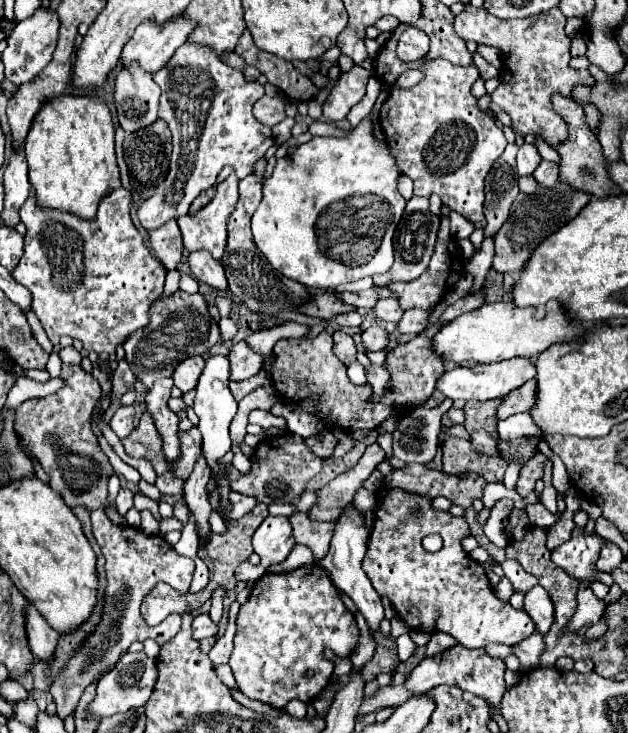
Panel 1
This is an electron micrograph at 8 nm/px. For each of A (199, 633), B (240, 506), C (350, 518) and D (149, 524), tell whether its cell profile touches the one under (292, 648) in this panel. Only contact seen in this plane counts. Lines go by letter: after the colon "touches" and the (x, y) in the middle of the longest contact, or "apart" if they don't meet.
A: apart
B: apart
C: touches (327, 573)
D: apart

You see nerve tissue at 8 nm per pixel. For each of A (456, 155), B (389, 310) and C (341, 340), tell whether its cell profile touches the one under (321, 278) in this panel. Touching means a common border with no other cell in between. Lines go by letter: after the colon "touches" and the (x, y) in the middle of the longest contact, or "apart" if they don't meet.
A: touches (393, 157)
B: apart
C: apart

